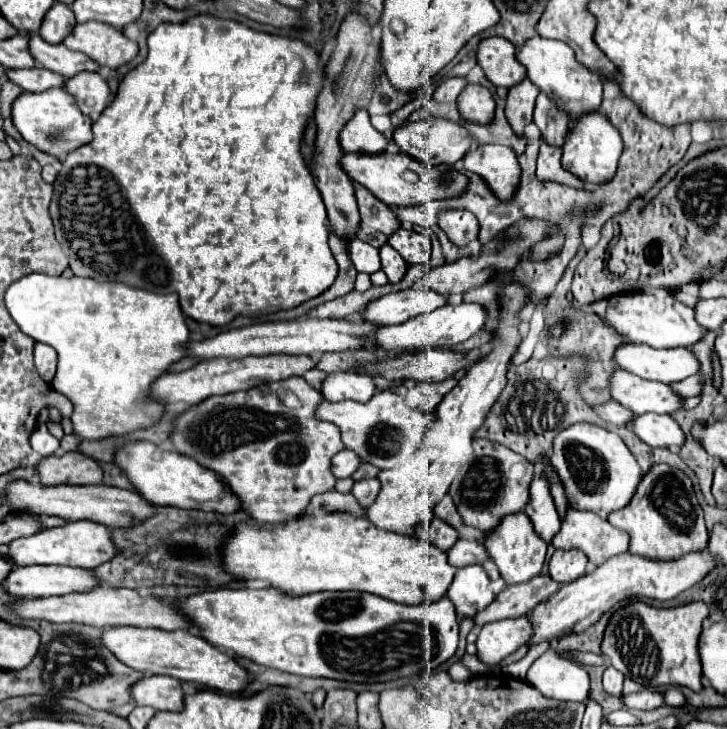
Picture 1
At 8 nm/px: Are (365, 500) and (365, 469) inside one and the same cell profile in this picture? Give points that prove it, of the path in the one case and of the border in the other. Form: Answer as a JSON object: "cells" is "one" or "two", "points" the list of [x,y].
{"cells":"two","points":[[355,481],[378,477]]}

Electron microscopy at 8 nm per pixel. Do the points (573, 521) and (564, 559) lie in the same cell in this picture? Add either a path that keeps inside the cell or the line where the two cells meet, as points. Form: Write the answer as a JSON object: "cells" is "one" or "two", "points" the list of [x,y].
{"cells":"two","points":[[556,549],[567,550],[572,549],[573,547],[577,548],[579,551],[584,552],[584,554],[588,557],[589,563],[591,565]]}

